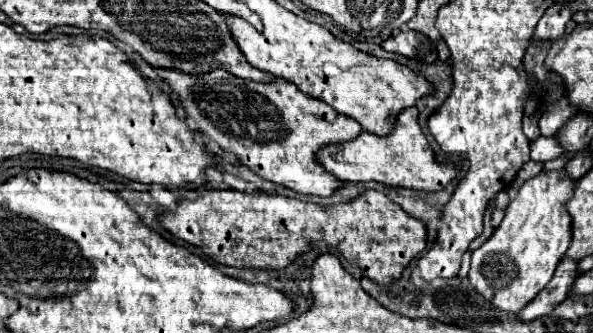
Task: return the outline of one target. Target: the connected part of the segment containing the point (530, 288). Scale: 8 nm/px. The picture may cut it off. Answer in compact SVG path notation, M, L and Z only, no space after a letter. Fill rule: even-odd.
M564 169L528 179L510 201L506 215L494 229L492 237L472 251L468 281L494 309L504 313L520 311L552 279L556 265L572 239L570 215L566 211L566 201L572 195L572 189L574 181Z

